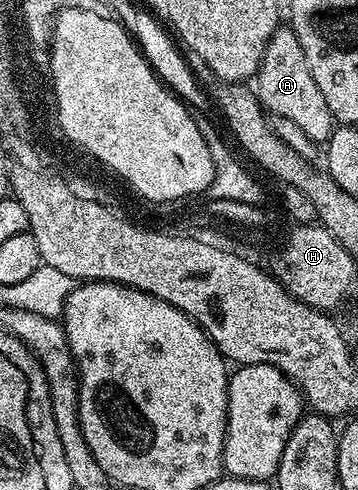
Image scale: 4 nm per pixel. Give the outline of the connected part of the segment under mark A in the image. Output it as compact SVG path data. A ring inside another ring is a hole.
M289 27L276 29L269 39L259 72L253 78L253 89L268 114L297 123L297 127L301 127L301 131L305 131L305 135L316 143L330 141L337 122L329 107L325 107L321 90L317 83L313 83L313 71L309 71L309 63L305 63L305 51L301 51L301 43Z

